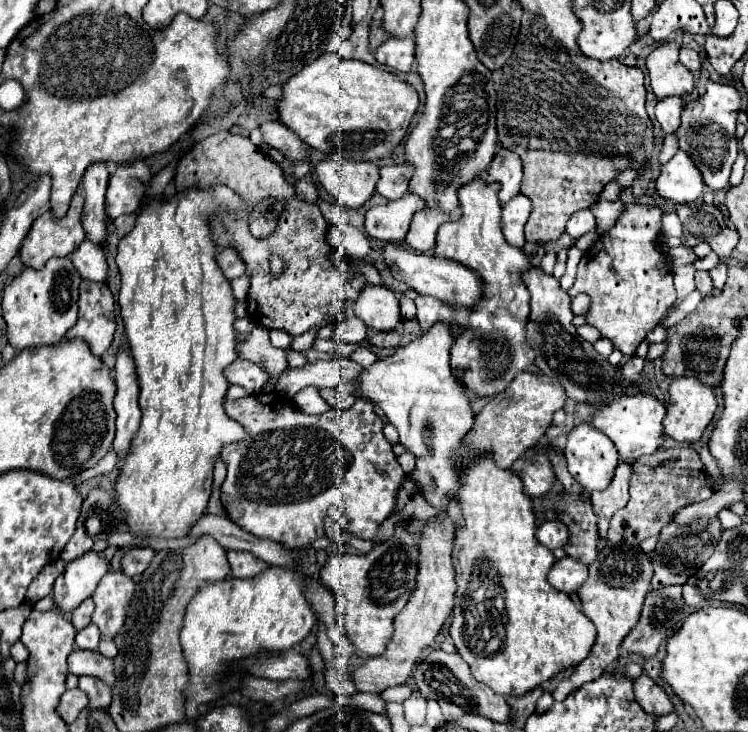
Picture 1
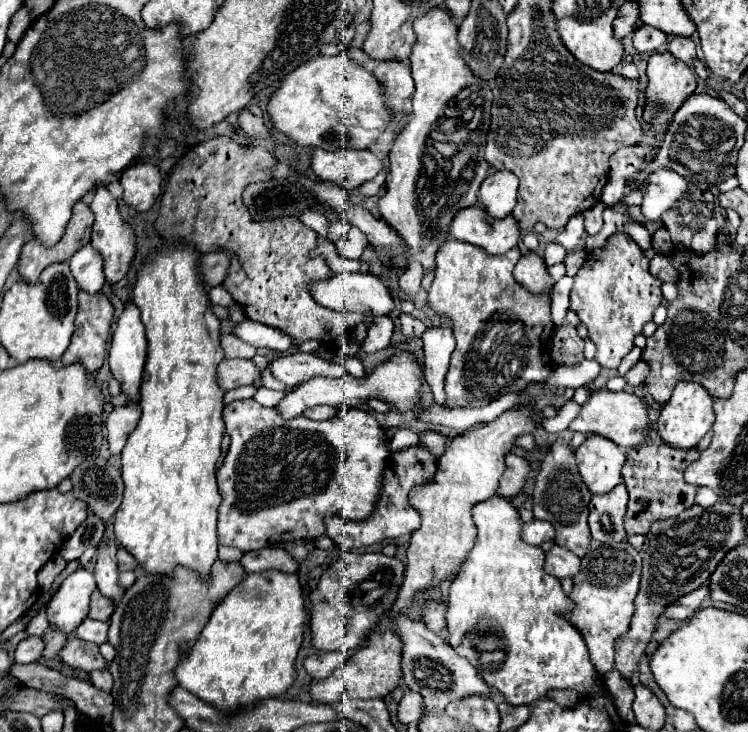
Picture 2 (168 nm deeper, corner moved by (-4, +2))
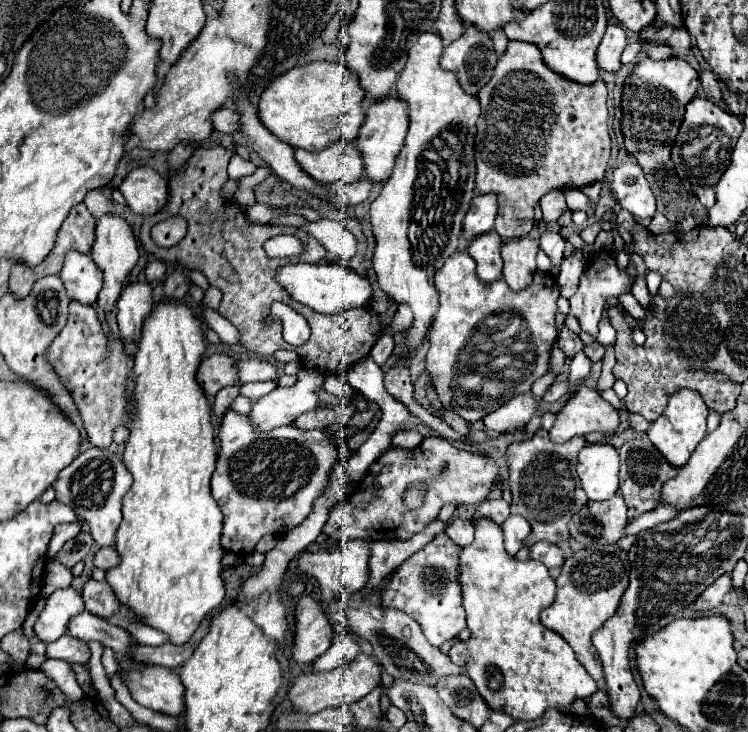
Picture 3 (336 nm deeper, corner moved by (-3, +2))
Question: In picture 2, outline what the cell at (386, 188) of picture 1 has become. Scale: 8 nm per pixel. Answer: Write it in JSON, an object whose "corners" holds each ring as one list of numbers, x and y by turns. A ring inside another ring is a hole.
{"corners":[[380,172,376,178,372,178,368,184,364,184,364,188,360,188,360,194,364,194,364,196,376,196,386,186,386,174,388,172]]}

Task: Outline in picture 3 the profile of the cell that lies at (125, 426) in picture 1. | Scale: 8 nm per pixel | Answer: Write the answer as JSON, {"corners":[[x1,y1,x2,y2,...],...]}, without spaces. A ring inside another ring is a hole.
{"corners":[[149,282,125,284,117,302,117,322,121,340,139,342,143,320,153,308,153,288]]}

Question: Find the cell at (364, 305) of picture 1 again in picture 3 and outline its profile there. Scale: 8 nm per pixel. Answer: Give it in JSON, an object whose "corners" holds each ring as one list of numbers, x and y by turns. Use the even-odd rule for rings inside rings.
{"corners":[[331,262,331,264,285,264,277,268,275,280,289,292,291,298,295,298,299,304,319,312,319,314,337,314,347,308,359,308,367,306,373,298,371,284,365,280,365,276,345,268,343,264]]}

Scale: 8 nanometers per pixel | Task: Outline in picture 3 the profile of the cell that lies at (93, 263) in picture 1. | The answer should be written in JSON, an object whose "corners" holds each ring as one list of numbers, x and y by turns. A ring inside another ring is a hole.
{"corners":[[77,250,67,252,65,264,59,272,67,296,79,304,95,304,97,294,103,286,103,272,93,262,89,254,81,254]]}

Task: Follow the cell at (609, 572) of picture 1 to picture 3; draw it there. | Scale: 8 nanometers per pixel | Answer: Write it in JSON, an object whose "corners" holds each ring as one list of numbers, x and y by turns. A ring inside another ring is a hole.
{"corners":[[615,544,607,546,587,546,565,560,561,566,561,574,557,576,557,596,555,602,545,608,539,616,541,624,549,630,561,634,569,646,575,650,579,664,589,672,589,676,603,686,603,670,599,668,599,658,595,656,595,648,591,648,591,634,607,620,607,616,615,614,615,608,629,584,629,558,627,552]]}

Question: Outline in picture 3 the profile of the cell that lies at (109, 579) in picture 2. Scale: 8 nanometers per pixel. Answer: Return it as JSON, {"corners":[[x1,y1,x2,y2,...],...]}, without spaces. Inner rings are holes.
{"corners":[[91,446,83,450,67,468,61,470,53,488,57,500,73,508,75,514,87,522,93,540,97,542,99,548,103,548,113,546,115,542,115,532,121,522,121,498,131,488,131,484,133,478,115,452]]}

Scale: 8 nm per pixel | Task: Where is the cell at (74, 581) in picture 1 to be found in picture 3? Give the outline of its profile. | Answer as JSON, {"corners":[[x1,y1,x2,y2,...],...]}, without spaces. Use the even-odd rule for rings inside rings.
{"corners":[[71,586,53,592,47,598,47,604,33,626,37,640,41,640,45,644,55,642,59,636,63,636,67,632,67,624,69,624,71,616,75,616,83,610,85,610,83,598]]}

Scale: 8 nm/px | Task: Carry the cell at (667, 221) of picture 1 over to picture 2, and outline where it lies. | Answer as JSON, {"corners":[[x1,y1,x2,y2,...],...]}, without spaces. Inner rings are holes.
{"corners":[[658,168,654,174,650,174,650,184,648,184,648,190,646,190,646,196,644,196,644,202,642,202,642,214,648,222,660,222,662,220,662,214,668,212,682,196,688,194,688,180,680,174,676,174,672,168]]}

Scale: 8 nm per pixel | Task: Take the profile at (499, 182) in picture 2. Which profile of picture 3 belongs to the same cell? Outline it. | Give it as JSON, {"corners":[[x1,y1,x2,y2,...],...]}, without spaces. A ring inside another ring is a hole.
{"corners":[[479,192,471,200,471,208,463,220,463,240,471,242,473,238,487,234,493,230,495,222,495,196,479,196]]}

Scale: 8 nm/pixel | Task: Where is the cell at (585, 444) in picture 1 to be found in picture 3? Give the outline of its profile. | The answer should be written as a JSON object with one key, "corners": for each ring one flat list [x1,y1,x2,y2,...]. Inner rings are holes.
{"corners":[[587,444,577,456,577,476,589,500,603,502,619,490,619,452,609,444]]}

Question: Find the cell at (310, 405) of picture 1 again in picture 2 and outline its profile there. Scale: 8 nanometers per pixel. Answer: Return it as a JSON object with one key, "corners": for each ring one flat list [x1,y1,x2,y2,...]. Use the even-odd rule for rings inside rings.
{"corners":[[316,406,316,408,308,408,304,412,304,416,308,416,310,420,328,420,336,414,336,410,332,406]]}

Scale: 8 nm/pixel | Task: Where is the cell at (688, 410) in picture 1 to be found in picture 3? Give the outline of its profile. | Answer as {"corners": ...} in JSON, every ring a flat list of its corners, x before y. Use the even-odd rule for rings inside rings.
{"corners":[[679,390,675,396,671,396,665,412,651,424,647,436,673,468,681,468,707,434,707,414,707,404,703,404,703,398,695,390]]}

